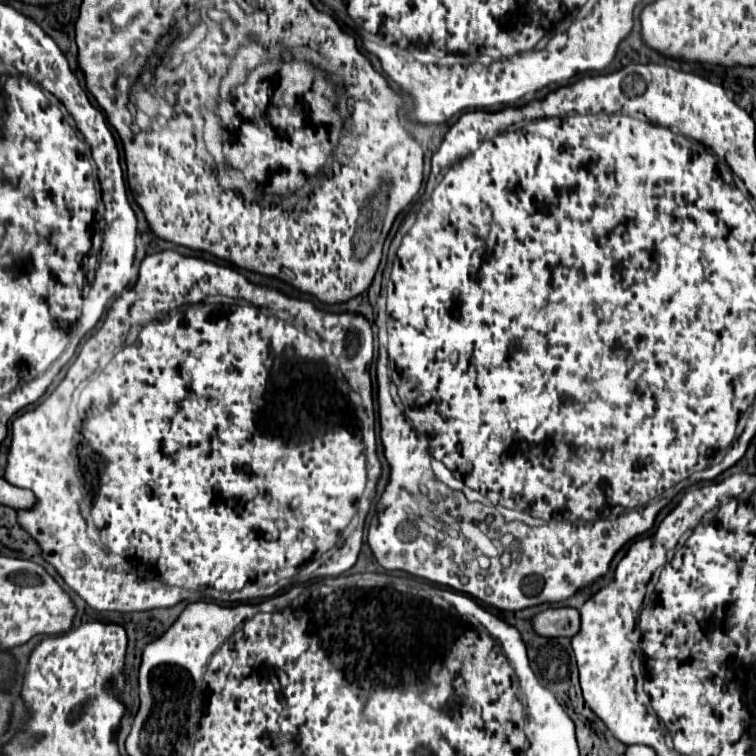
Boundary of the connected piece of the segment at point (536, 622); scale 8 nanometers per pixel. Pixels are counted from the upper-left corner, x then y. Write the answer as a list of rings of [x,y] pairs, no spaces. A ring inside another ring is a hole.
[[[550,607],[536,613],[530,623],[542,637],[572,637],[580,627],[580,615],[578,609]]]

